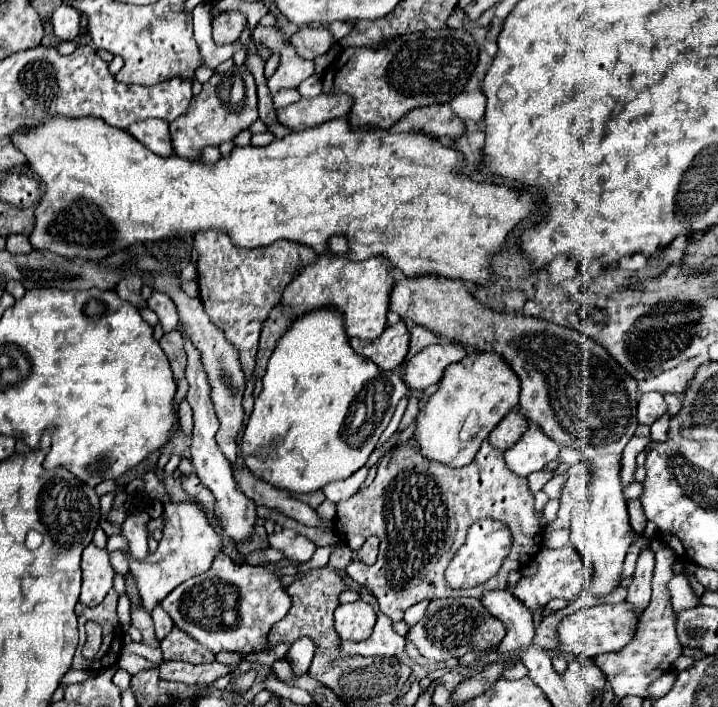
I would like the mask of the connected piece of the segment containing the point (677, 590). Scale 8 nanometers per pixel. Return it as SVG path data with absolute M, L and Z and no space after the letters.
M674 575L668 583L668 591L670 591L670 601L672 601L674 611L700 607L700 597L694 593L694 589L690 587L684 575Z

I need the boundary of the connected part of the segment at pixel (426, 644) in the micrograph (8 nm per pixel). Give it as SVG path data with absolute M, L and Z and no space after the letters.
M450 597L450 599L432 599L424 617L408 631L406 639L416 645L416 649L432 661L442 661L448 657L462 657L468 651L496 647L506 635L504 623L494 619L480 599L472 597Z

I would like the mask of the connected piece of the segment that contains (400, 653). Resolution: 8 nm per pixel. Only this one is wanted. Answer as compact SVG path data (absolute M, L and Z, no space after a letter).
M378 613L378 621L374 631L364 641L340 641L338 645L340 657L396 657L402 659L406 655L406 639L392 631L392 621Z

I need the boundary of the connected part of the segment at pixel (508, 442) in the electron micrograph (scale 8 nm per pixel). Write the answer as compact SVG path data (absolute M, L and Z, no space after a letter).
M510 411L498 425L496 429L488 435L488 441L496 447L506 451L508 447L512 447L512 443L516 443L516 439L520 439L520 435L526 431L528 421L524 417L520 417L518 413Z

